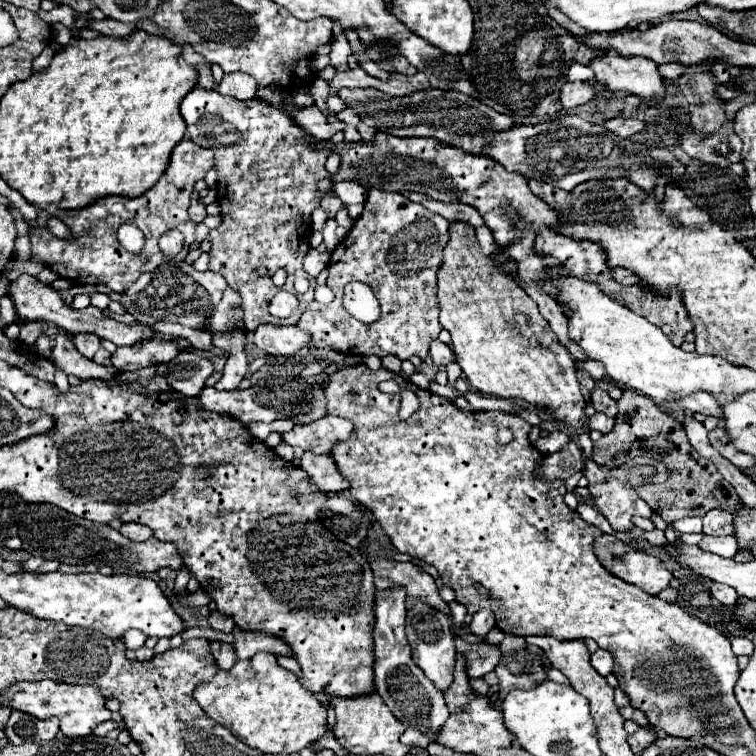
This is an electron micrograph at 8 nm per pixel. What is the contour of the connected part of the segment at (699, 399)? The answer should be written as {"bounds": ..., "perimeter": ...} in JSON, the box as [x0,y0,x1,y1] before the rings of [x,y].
{"bounds":[672,393,724,417],"perimeter":[[[692,393],[692,397],[682,397],[680,401],[672,403],[676,411],[692,411],[692,413],[702,413],[710,417],[724,417],[720,403],[710,395],[710,393]]]}

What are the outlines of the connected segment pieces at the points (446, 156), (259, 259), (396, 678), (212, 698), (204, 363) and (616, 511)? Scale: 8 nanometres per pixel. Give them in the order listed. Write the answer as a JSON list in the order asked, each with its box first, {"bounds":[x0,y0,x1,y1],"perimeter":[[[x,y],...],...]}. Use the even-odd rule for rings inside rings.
[{"bounds":[334,133,692,345],"perimeter":[[[376,133],[374,143],[346,143],[342,141],[336,145],[336,151],[340,153],[340,169],[334,175],[334,181],[358,181],[360,185],[368,189],[384,189],[384,191],[418,191],[432,199],[446,201],[446,203],[466,203],[480,211],[486,225],[494,233],[494,241],[498,245],[498,251],[494,251],[490,257],[496,261],[496,265],[504,265],[510,261],[508,257],[502,257],[502,251],[510,247],[516,239],[522,235],[516,229],[516,223],[522,221],[528,231],[534,231],[534,253],[540,257],[554,257],[556,265],[562,265],[564,275],[578,277],[582,281],[594,283],[602,293],[608,297],[620,301],[634,313],[646,317],[654,325],[658,325],[674,345],[682,345],[686,333],[692,331],[692,321],[688,317],[688,311],[682,301],[682,293],[678,287],[672,287],[668,295],[654,293],[650,289],[644,289],[640,285],[620,285],[612,279],[610,267],[606,261],[606,251],[602,245],[588,241],[588,239],[572,239],[554,229],[558,223],[556,213],[540,199],[536,197],[524,175],[520,173],[508,173],[500,163],[492,161],[490,157],[478,157],[472,153],[466,153],[458,147],[442,145],[436,139],[402,139],[394,135]],[[506,209],[512,209],[516,215],[510,217]]]},{"bounds":[180,85,332,331],"perimeter":[[[198,85],[184,97],[184,101],[180,105],[180,113],[186,121],[190,139],[202,147],[210,147],[216,153],[216,167],[218,167],[218,189],[216,191],[218,191],[218,205],[222,211],[222,225],[218,229],[210,231],[212,249],[208,253],[210,255],[208,269],[218,271],[228,281],[228,285],[242,295],[244,321],[248,325],[248,331],[252,331],[264,323],[296,325],[302,315],[304,305],[314,299],[316,281],[310,279],[310,291],[300,295],[294,289],[294,279],[308,277],[308,273],[302,269],[302,261],[308,253],[308,243],[310,243],[310,215],[322,199],[322,193],[318,191],[318,181],[324,177],[330,177],[324,163],[332,151],[332,143],[324,141],[324,143],[320,143],[320,149],[314,151],[308,147],[302,129],[284,111],[280,111],[280,107],[274,107],[274,105],[268,105],[268,103],[256,101],[256,99],[238,101],[234,97],[220,95],[216,89],[206,91]],[[258,265],[268,267],[266,277],[260,277],[256,273]],[[276,269],[286,269],[286,273],[288,273],[286,291],[298,295],[302,301],[300,311],[292,311],[292,317],[286,317],[286,319],[278,319],[268,313],[270,299],[280,291],[280,287],[276,287],[270,279],[270,273],[274,273]]]},{"bounds":[374,589,448,749],"perimeter":[[[384,589],[376,593],[376,629],[374,629],[374,687],[390,711],[402,721],[406,727],[402,735],[402,743],[410,747],[426,749],[434,743],[434,735],[444,727],[448,719],[448,707],[444,703],[442,693],[424,677],[418,665],[412,661],[410,643],[406,637],[406,607],[404,607],[406,593],[396,589]]]},{"bounds":[192,651,326,753],"perimeter":[[[262,651],[256,653],[252,659],[238,661],[230,671],[218,671],[210,681],[198,683],[192,697],[214,721],[230,729],[234,737],[264,753],[298,753],[326,733],[326,709],[310,691],[300,685],[294,673],[278,665],[272,653]]]},{"bounds":[156,351,214,397],"perimeter":[[[182,351],[176,361],[156,365],[158,373],[182,395],[198,397],[206,379],[214,373],[214,365],[206,355]]]},{"bounds":[584,461,652,531],"perimeter":[[[586,461],[584,477],[590,481],[587,488],[592,495],[592,499],[594,499],[594,503],[596,503],[596,507],[610,521],[614,531],[632,531],[634,529],[634,525],[632,525],[634,515],[640,515],[640,517],[650,517],[652,515],[652,509],[646,505],[646,501],[642,501],[634,491],[634,485],[642,485],[648,479],[642,479],[636,473],[628,473],[626,465],[620,467],[620,469],[606,469],[606,467],[602,467],[594,461]]]}]

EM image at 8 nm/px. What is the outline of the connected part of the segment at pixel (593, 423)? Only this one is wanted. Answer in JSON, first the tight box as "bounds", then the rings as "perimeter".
{"bounds":[590,413,614,433],"perimeter":[[[594,413],[592,417],[590,417],[590,429],[596,429],[596,431],[600,431],[600,433],[608,433],[610,429],[612,429],[612,425],[614,425],[614,419],[610,419],[608,415],[604,415],[604,413]]]}

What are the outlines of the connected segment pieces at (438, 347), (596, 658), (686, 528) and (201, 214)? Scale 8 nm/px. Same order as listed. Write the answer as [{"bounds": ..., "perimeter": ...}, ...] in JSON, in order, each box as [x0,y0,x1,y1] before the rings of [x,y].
[{"bounds":[430,339,454,365],"perimeter":[[[436,339],[432,345],[430,345],[430,357],[436,365],[448,365],[454,361],[454,353],[448,345],[444,345],[440,339]]]},{"bounds":[592,649,614,677],"perimeter":[[[598,649],[596,653],[592,653],[592,667],[594,667],[602,677],[606,677],[606,675],[610,675],[610,673],[612,673],[614,659],[612,659],[612,655],[610,655],[608,651]]]},{"bounds":[672,517,702,533],"perimeter":[[[684,517],[672,523],[678,533],[702,533],[702,519],[698,517]]]},{"bounds":[190,199,206,223],"perimeter":[[[198,199],[198,201],[192,201],[190,203],[190,219],[194,223],[202,223],[206,219],[206,205]]]}]

